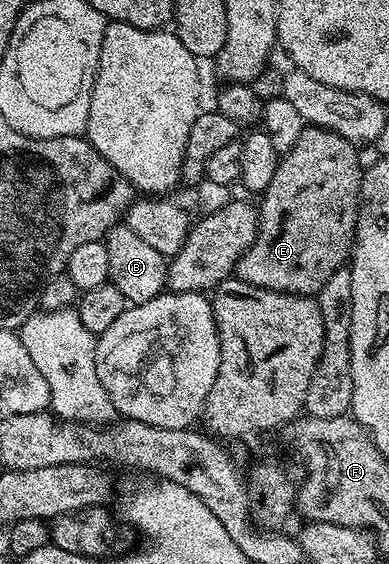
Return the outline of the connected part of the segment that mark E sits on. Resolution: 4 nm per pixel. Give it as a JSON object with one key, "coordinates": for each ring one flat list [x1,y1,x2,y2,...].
{"coordinates":[[308,125,303,127,295,145,291,147,289,152,281,155,281,160,275,169,275,177,272,179,271,185,267,185,267,189,260,196,257,236,250,248,239,257,235,268,236,278,263,289,285,291,289,295,315,297,321,292,323,285,327,285,327,281,331,278,331,273,335,273,339,268,346,266,350,262,353,245,357,237,357,216,361,206,361,180,363,178,363,162,361,163,360,157,357,156,357,151,359,151,358,144,347,141,347,137,339,137,339,133,331,133,322,127,311,127]]}

